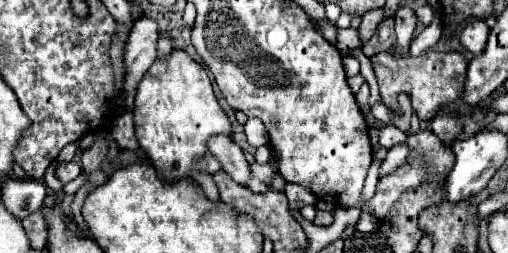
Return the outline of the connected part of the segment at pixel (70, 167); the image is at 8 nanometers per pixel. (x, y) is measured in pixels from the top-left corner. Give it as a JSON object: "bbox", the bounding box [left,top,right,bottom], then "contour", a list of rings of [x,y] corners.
{"bbox":[56,163,82,183],"contour":[[[64,163],[56,169],[56,177],[62,181],[62,183],[68,183],[68,181],[74,181],[78,175],[82,173],[82,167],[76,165],[76,163]]]}

